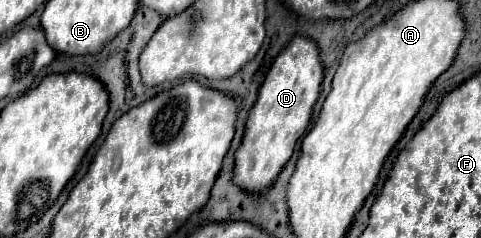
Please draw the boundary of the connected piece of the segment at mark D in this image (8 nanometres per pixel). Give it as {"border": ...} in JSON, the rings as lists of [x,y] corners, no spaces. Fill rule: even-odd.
{"border":[[[294,37],[276,57],[258,91],[258,99],[246,119],[246,133],[236,151],[234,183],[246,193],[266,191],[292,157],[298,139],[304,135],[314,103],[320,95],[324,67],[320,63],[318,45],[306,37]]]}

